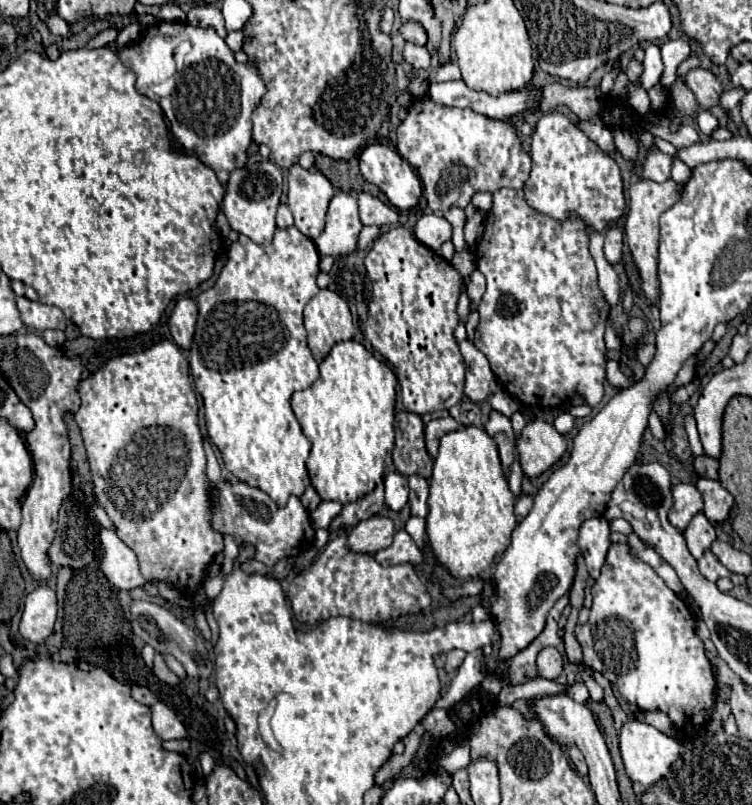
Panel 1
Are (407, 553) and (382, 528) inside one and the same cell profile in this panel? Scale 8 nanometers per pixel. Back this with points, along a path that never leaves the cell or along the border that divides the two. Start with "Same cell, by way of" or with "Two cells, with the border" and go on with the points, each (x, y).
Two cells, with the border (374, 555), (375, 553), (377, 553), (377, 551), (380, 551), (381, 549), (386, 549), (387, 547), (389, 547), (389, 545), (391, 545), (396, 532)

